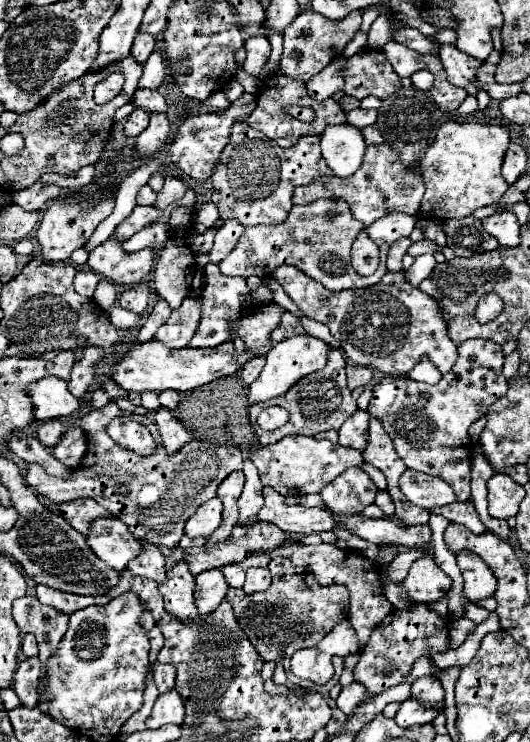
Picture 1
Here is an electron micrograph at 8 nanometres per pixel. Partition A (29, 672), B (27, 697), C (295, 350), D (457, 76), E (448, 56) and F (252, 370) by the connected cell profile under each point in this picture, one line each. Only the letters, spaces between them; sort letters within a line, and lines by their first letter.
A B
C
D E
F

